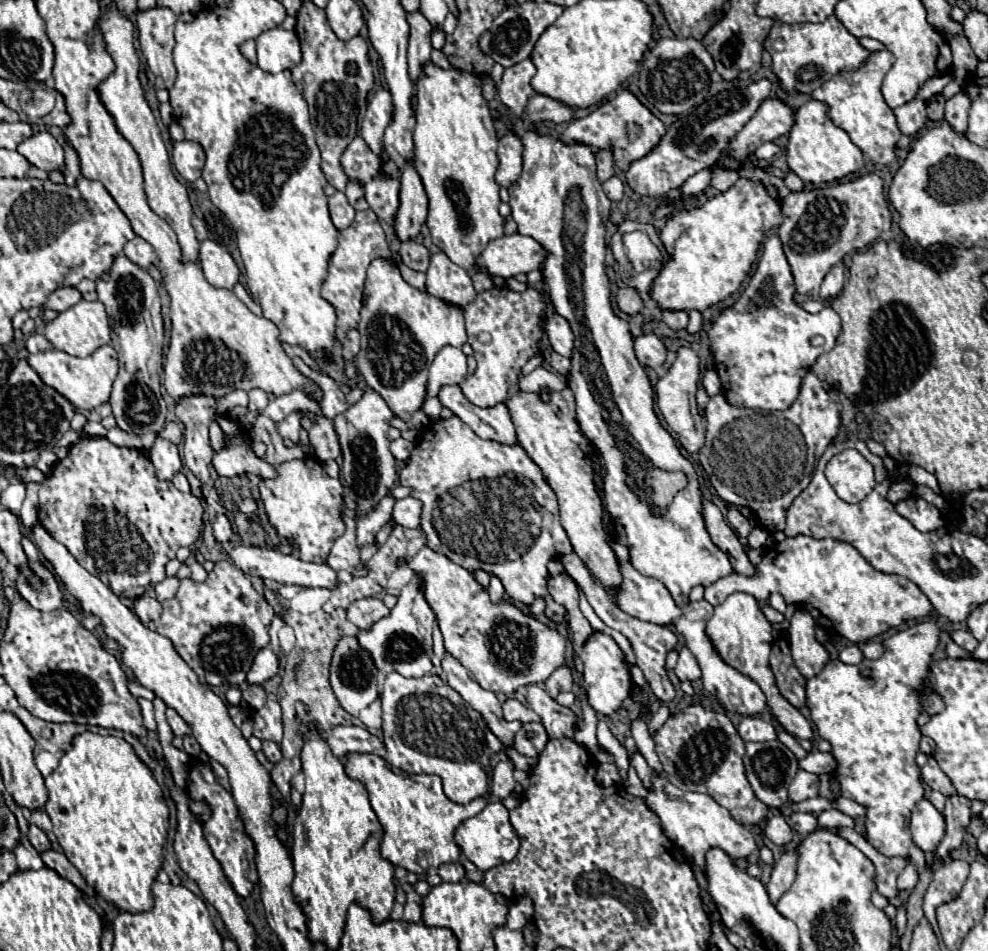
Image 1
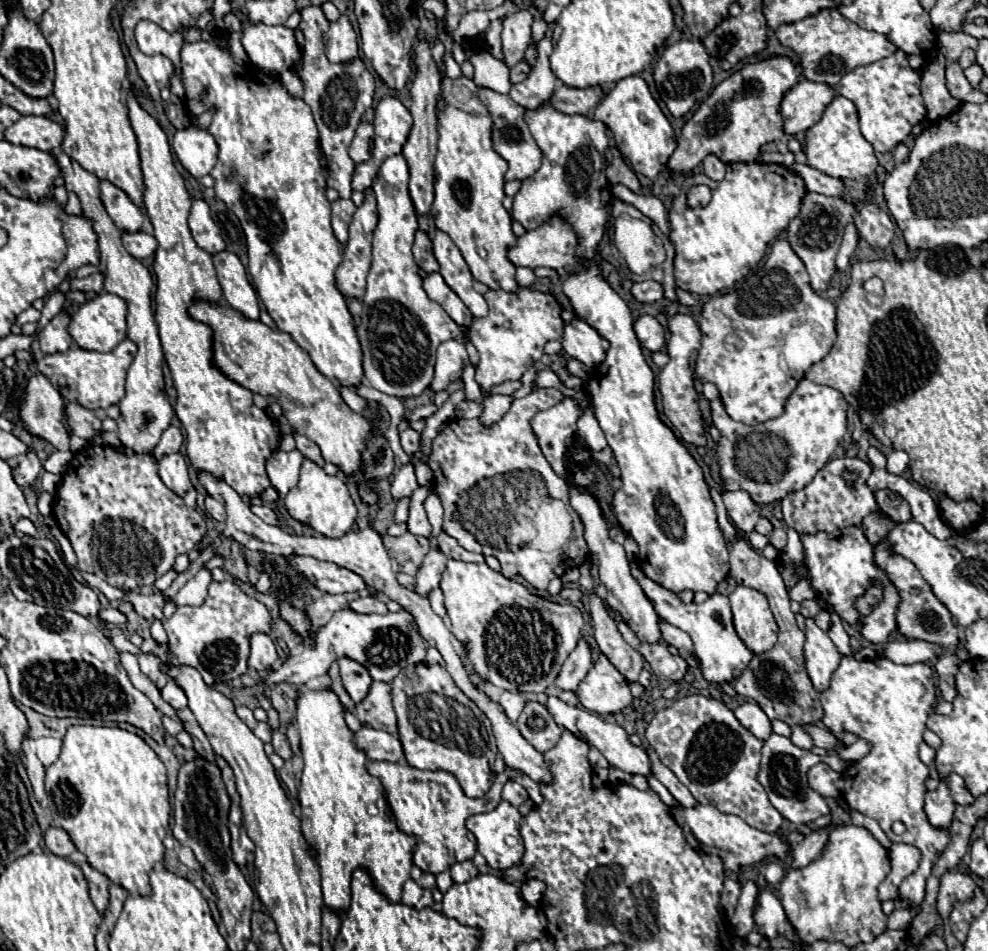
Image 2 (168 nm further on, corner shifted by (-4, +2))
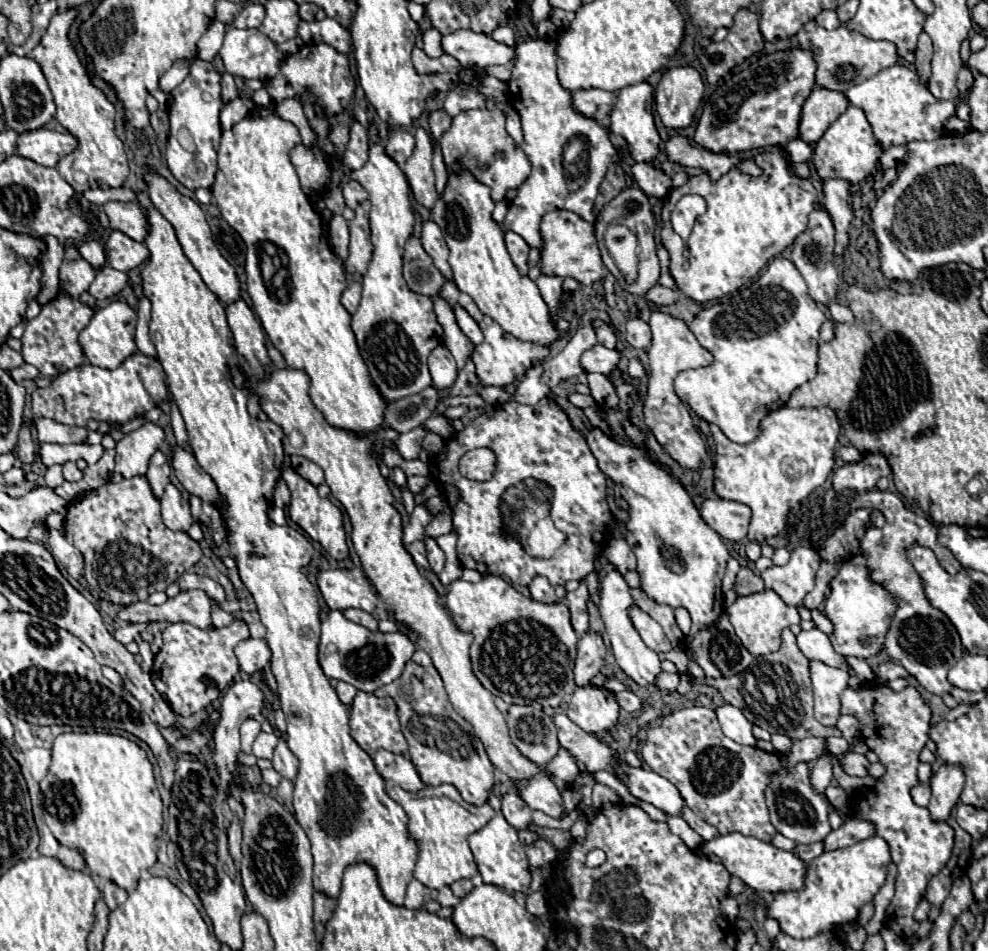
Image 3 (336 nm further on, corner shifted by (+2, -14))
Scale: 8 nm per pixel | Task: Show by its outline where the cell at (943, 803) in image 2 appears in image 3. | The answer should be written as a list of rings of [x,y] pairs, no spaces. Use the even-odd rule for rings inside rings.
[[[941,766],[931,778],[931,802],[927,806],[933,822],[945,822],[951,816],[951,810],[959,802],[965,776],[961,766]]]

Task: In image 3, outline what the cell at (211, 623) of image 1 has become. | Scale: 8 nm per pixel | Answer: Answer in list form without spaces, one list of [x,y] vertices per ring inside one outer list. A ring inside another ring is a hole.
[[[233,620],[225,628],[201,630],[193,624],[167,624],[163,630],[163,646],[155,656],[151,678],[159,694],[167,696],[171,710],[179,716],[195,714],[217,700],[239,674],[239,662],[233,648],[249,638],[243,620]]]

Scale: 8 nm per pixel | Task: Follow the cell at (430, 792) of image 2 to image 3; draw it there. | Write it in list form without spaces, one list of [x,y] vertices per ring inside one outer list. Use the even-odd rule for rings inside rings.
[[[441,784],[437,788],[425,786],[419,792],[409,792],[399,786],[389,786],[387,794],[403,806],[407,814],[409,838],[417,844],[417,864],[413,876],[427,888],[443,888],[461,878],[471,878],[477,874],[473,854],[467,844],[467,836],[483,828],[493,816],[495,810],[485,802],[483,806],[467,804],[461,794],[451,784]]]

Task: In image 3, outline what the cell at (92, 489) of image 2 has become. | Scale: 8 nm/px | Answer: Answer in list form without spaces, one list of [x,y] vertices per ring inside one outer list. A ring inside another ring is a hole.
[[[133,476],[121,482],[107,482],[105,486],[75,498],[75,502],[71,502],[67,508],[65,538],[85,558],[83,578],[87,580],[87,586],[91,588],[91,592],[97,598],[119,606],[129,606],[135,602],[135,598],[147,600],[149,594],[157,590],[165,590],[185,570],[197,564],[199,558],[203,556],[197,540],[193,540],[187,532],[169,530],[163,524],[161,512],[159,512],[159,498],[153,494],[149,480],[145,476]]]

